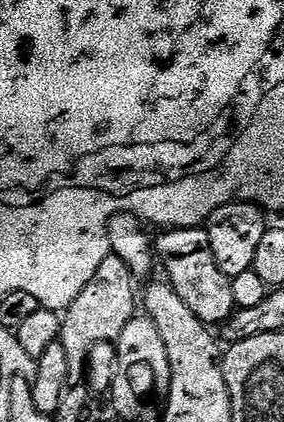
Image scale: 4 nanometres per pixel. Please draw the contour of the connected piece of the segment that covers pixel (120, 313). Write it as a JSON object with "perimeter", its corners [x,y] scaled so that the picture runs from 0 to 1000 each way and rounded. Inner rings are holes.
{"perimeter":[[[391,602],[363,611],[349,640],[335,640],[335,659],[292,678],[292,697],[229,732],[208,808],[236,844],[246,903],[282,903],[303,889],[313,841],[335,820],[408,810],[447,763],[472,754],[489,730],[489,692],[468,685],[468,671],[475,656],[447,621]]]}

